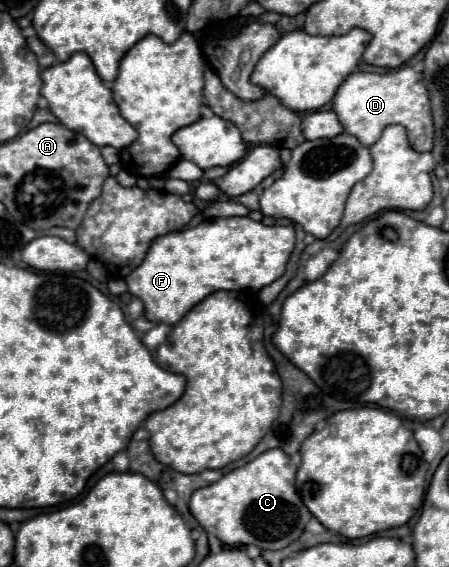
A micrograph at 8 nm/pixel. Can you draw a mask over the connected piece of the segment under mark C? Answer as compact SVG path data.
M280 450L262 452L242 468L224 474L218 482L200 488L190 498L190 512L198 524L218 536L226 546L254 544L262 550L282 550L300 538L304 526L312 518L292 484L296 466Z

